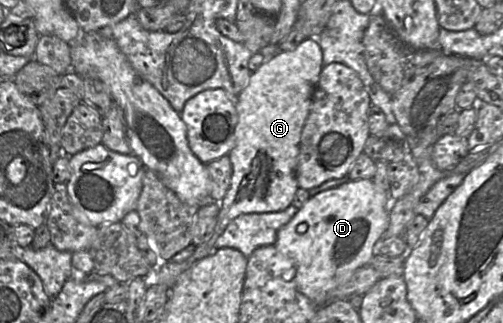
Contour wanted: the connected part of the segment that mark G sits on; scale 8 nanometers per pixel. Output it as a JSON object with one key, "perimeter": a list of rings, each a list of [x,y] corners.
{"perimeter":[[[307,37],[292,51],[278,51],[251,73],[245,88],[236,99],[237,124],[234,130],[235,142],[228,156],[232,164],[232,177],[228,191],[219,203],[220,210],[211,237],[196,246],[191,256],[181,262],[166,262],[157,272],[154,281],[171,289],[180,274],[197,261],[214,253],[215,242],[229,222],[241,214],[266,213],[285,210],[291,205],[297,189],[297,158],[303,126],[309,114],[312,96],[323,68],[322,49],[317,38]]]}

